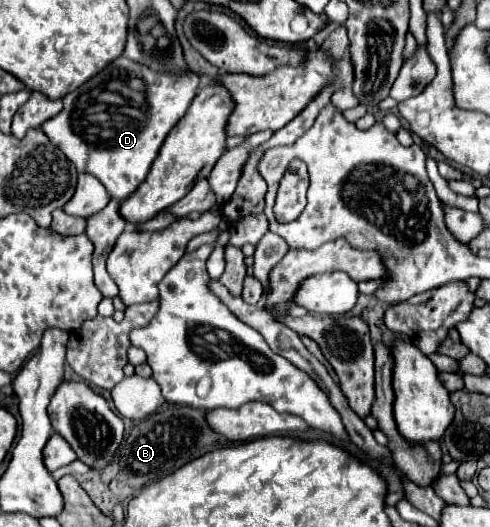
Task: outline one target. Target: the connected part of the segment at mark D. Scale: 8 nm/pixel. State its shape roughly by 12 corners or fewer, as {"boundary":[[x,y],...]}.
{"boundary":[[118,57],[42,129],[122,201],[200,77]]}

